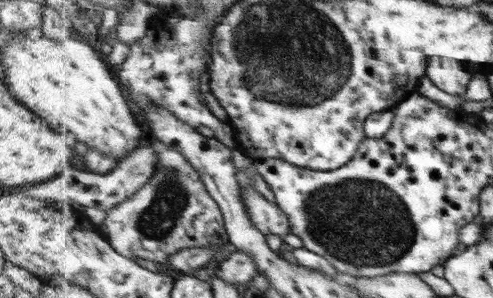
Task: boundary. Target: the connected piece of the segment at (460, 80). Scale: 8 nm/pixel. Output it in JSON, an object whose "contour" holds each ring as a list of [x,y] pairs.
{"contour":[[[432,56],[429,59],[426,76],[438,88],[454,96],[466,94],[469,91],[471,80],[474,78],[473,72],[466,70],[460,61],[438,56]]]}

